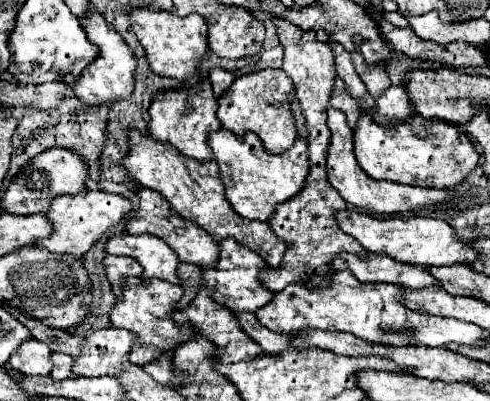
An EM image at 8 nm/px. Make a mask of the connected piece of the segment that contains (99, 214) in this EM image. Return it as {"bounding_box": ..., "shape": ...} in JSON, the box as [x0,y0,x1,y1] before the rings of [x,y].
{"bounding_box":[36,191,132,257],"shape":[[[80,191],[76,195],[56,197],[46,211],[48,221],[52,223],[52,233],[44,239],[38,239],[36,245],[52,253],[70,253],[74,257],[82,257],[106,231],[110,231],[122,217],[126,217],[130,209],[132,205],[128,199],[104,191]]]}

